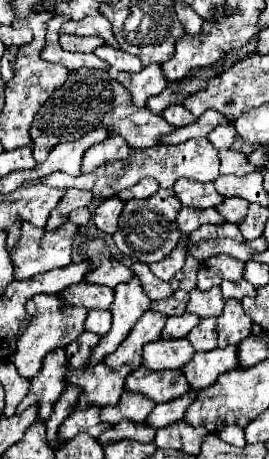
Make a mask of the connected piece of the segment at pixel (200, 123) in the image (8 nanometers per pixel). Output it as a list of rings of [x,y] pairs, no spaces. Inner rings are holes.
[[[206,111],[202,117],[198,117],[196,123],[188,125],[188,127],[180,127],[178,131],[172,131],[168,135],[162,135],[158,139],[158,145],[178,145],[184,143],[186,139],[194,139],[194,137],[206,137],[214,127],[218,127],[220,123],[224,123],[226,119],[222,119],[222,115],[218,115],[216,111]]]

